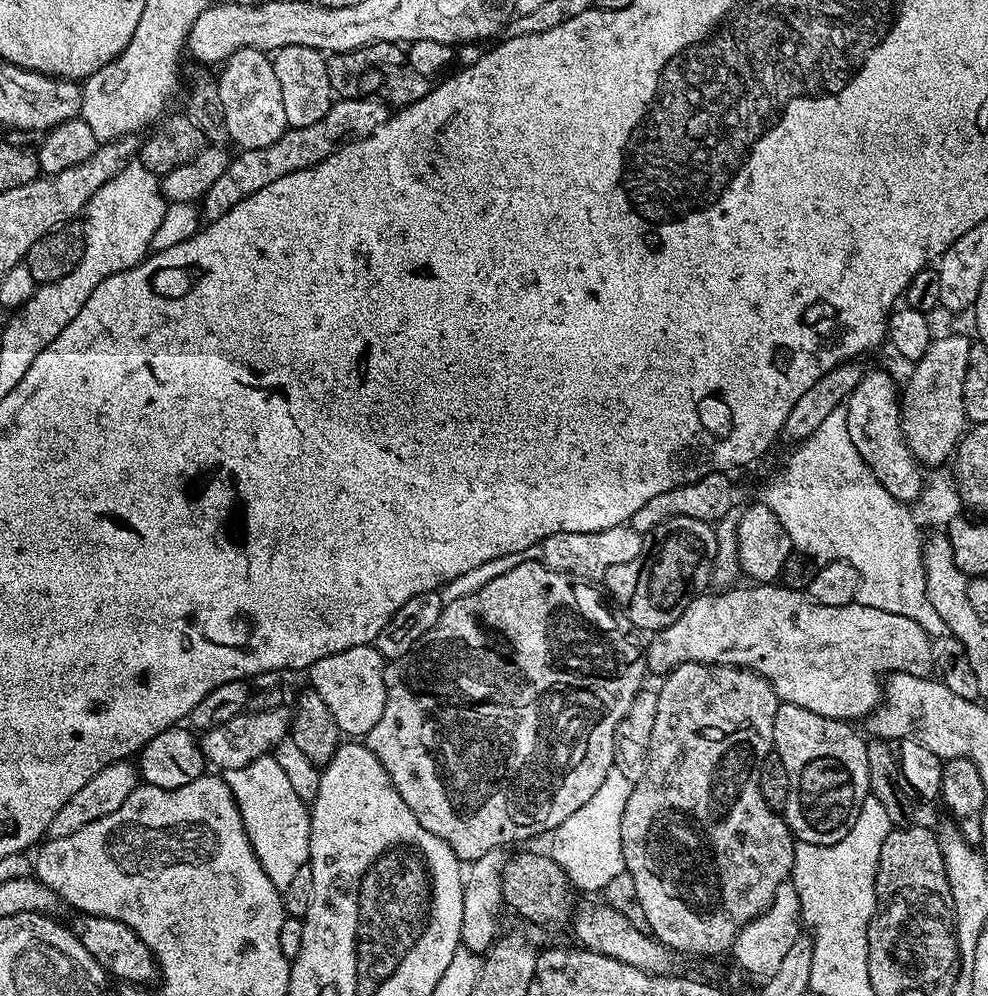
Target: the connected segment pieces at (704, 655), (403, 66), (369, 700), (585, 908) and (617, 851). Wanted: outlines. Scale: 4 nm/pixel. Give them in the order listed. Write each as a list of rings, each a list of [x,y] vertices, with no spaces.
[[[776,582],[753,583],[748,586],[752,588],[740,587],[729,587],[727,590],[721,591],[724,592],[721,596],[708,596],[709,594],[695,596],[690,602],[690,606],[686,606],[686,610],[682,610],[678,622],[661,628],[649,639],[652,640],[649,644],[647,641],[647,671],[649,673],[667,674],[680,664],[733,664],[735,668],[748,668],[751,672],[756,672],[759,676],[768,680],[772,684],[772,689],[776,691],[777,698],[783,703],[802,706],[802,710],[810,710],[814,714],[822,714],[826,718],[845,722],[856,722],[859,716],[860,719],[867,717],[868,713],[880,703],[882,699],[882,678],[894,672],[909,672],[915,676],[923,676],[933,671],[932,640],[916,622],[910,618],[902,618],[902,614],[890,614],[890,610],[874,610],[874,606],[866,606],[859,602],[853,602],[846,606],[822,606],[808,599],[804,592],[795,592]]]
[[[371,44],[353,52],[337,52],[327,57],[330,86],[337,97],[352,100],[356,96],[375,96],[397,109],[426,98],[429,77],[410,66],[408,53],[398,44]]]
[[[372,644],[350,646],[350,650],[342,650],[342,654],[318,658],[318,662],[312,664],[311,691],[322,694],[322,702],[330,706],[330,714],[334,714],[334,722],[338,722],[345,737],[367,737],[368,732],[374,730],[374,722],[382,718],[386,706],[385,667],[384,655]]]
[[[606,903],[584,904],[581,908],[579,905],[571,917],[571,924],[573,934],[580,939],[577,941],[589,952],[606,954],[618,962],[626,962],[643,972],[664,974],[671,969],[668,967],[674,959],[673,953],[665,948],[655,936],[642,930],[634,930],[634,925],[627,918],[622,918],[618,910],[614,910]]]
[[[613,767],[593,797],[550,834],[548,855],[558,862],[575,889],[599,893],[607,882],[624,871],[624,860],[621,858],[621,820],[633,787],[633,781],[624,778],[622,772]]]

